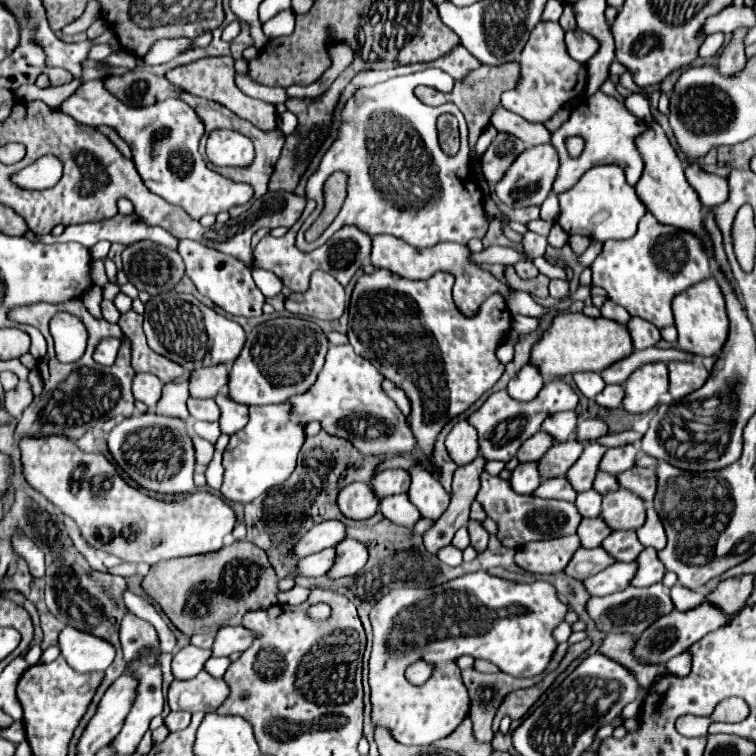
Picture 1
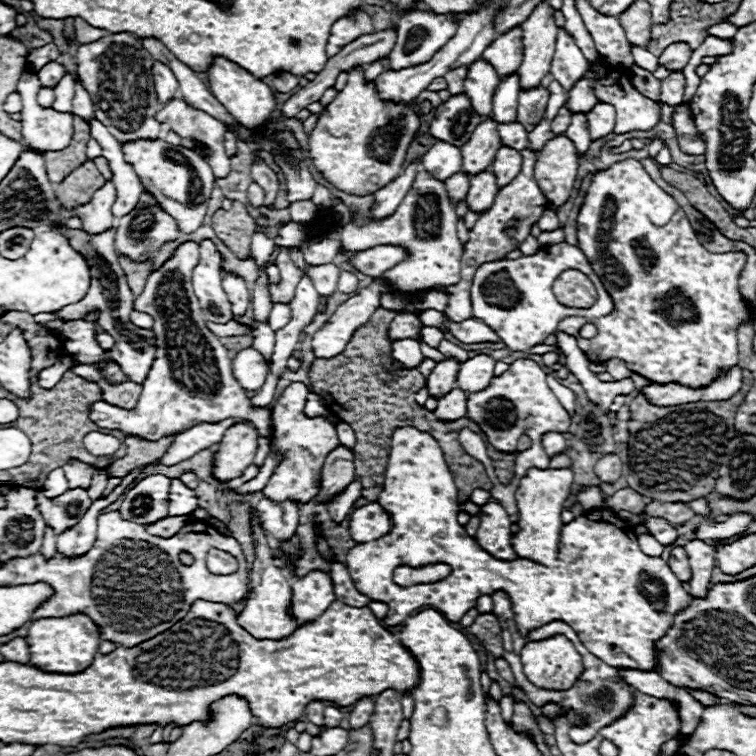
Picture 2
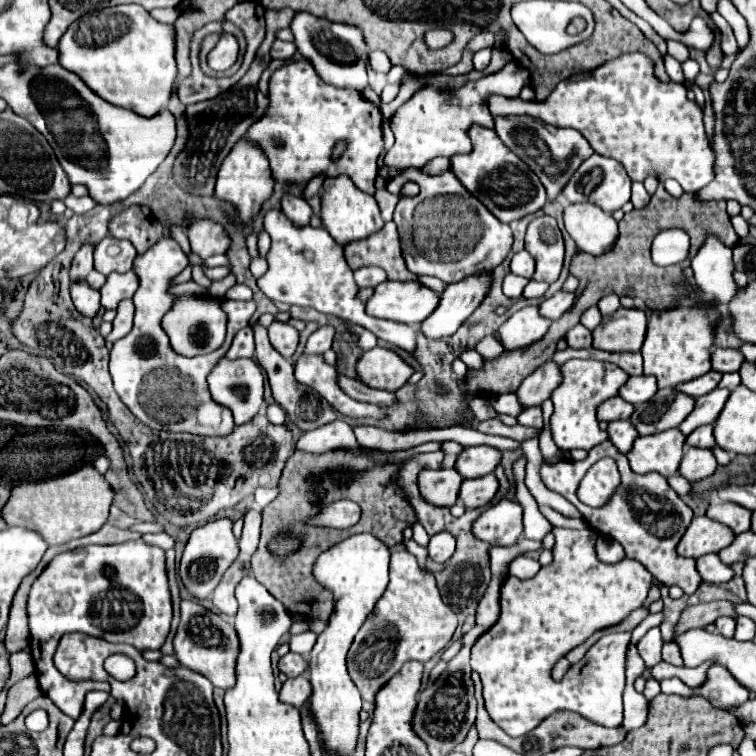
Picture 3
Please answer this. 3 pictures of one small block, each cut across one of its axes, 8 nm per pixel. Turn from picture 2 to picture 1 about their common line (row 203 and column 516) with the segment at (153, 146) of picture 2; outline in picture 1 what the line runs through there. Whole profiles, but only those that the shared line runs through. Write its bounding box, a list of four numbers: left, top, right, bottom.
[494,142,558,208]

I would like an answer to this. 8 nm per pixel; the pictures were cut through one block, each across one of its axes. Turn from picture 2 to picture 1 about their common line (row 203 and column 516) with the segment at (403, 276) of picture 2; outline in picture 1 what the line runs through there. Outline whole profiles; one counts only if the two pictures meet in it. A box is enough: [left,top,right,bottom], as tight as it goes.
[468,380,578,462]

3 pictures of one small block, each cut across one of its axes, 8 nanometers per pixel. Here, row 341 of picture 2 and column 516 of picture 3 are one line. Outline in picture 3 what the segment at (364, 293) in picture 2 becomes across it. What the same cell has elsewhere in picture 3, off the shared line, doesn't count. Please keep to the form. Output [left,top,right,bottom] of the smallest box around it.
[500,306,550,352]

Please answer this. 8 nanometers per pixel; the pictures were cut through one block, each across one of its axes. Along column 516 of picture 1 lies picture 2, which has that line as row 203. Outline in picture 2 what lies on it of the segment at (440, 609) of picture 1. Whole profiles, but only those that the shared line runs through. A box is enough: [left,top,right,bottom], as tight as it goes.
[558,160,748,388]

